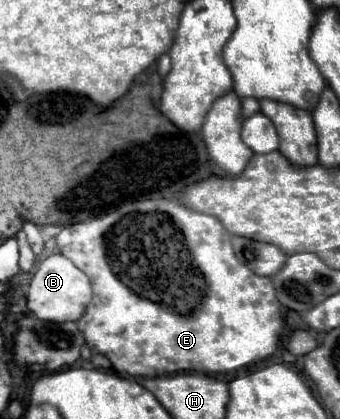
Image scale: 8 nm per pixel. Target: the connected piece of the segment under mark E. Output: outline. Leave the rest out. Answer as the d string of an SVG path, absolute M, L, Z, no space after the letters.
M157 199L157 201L135 201L135 203L123 203L123 207L117 207L115 211L95 217L85 223L75 223L67 225L61 229L57 235L57 247L59 251L71 259L89 279L93 285L93 299L83 317L77 321L79 331L85 335L85 341L89 349L95 353L105 355L117 373L127 373L133 377L155 377L155 375L165 375L165 373L175 373L175 371L197 371L197 373L227 373L227 371L237 371L241 367L247 367L251 363L263 361L271 357L281 339L283 331L283 319L281 319L281 303L275 297L275 287L269 277L255 275L247 265L239 263L233 247L229 243L227 229L215 219L213 215L199 213L195 209L185 207L181 201L175 199Z

